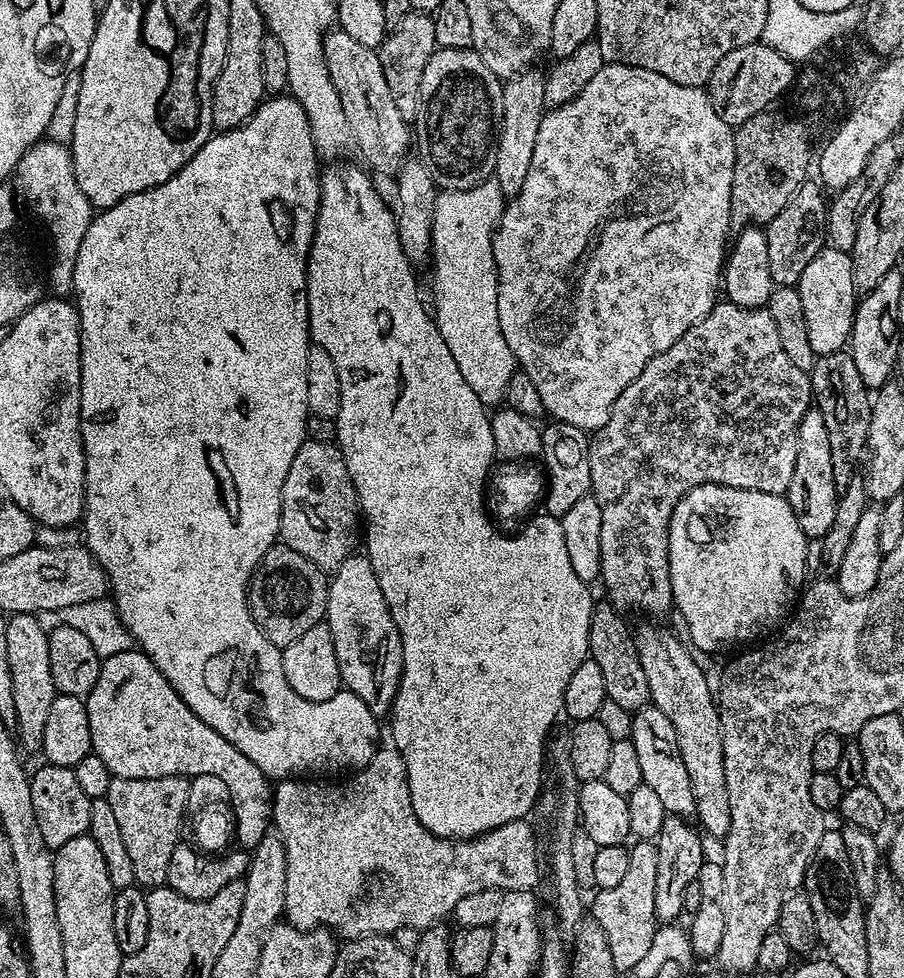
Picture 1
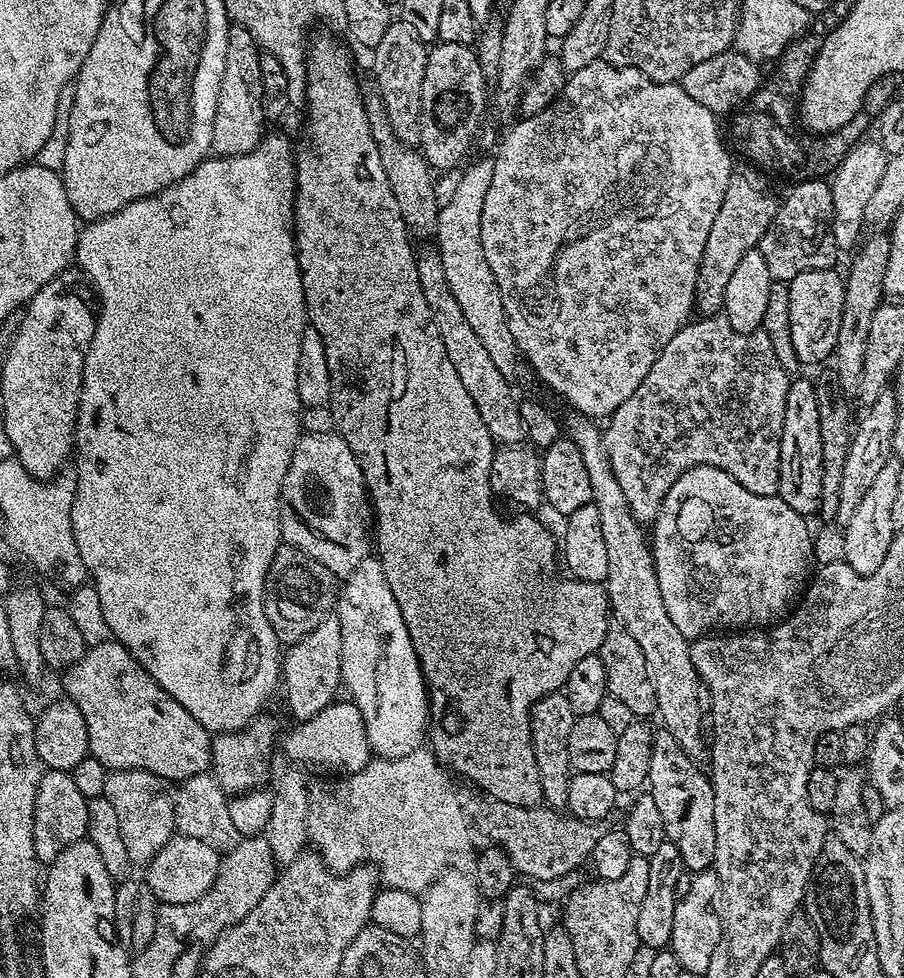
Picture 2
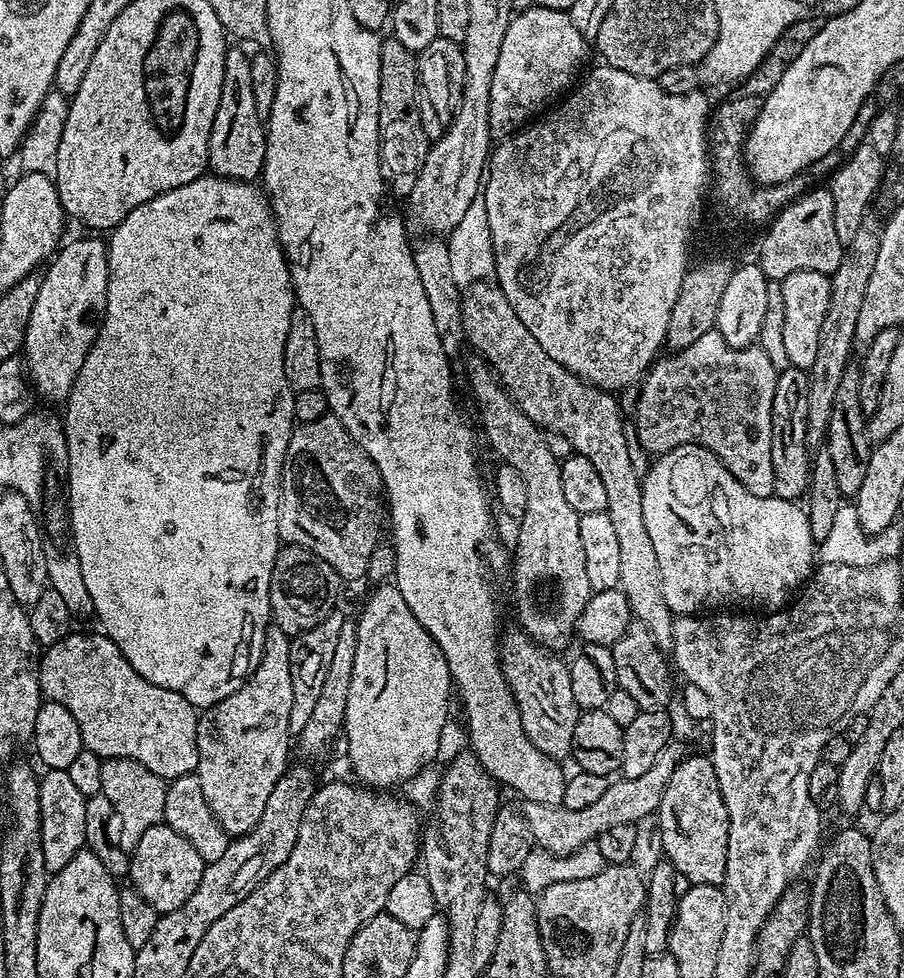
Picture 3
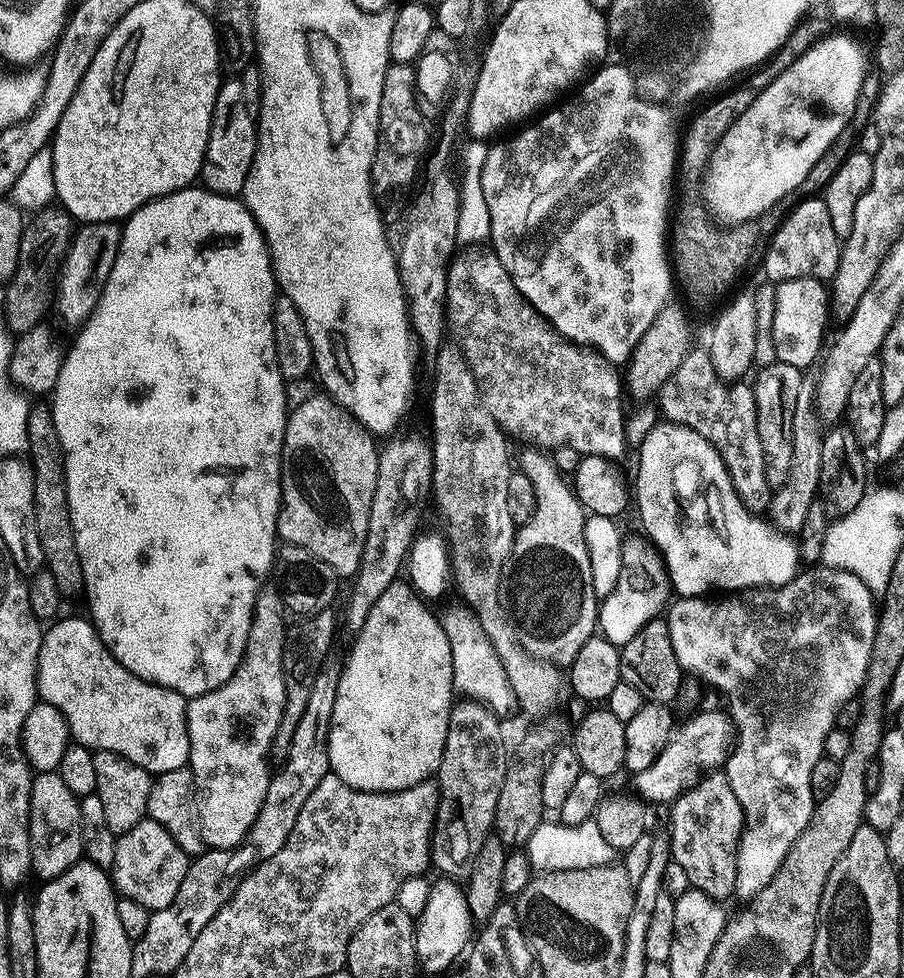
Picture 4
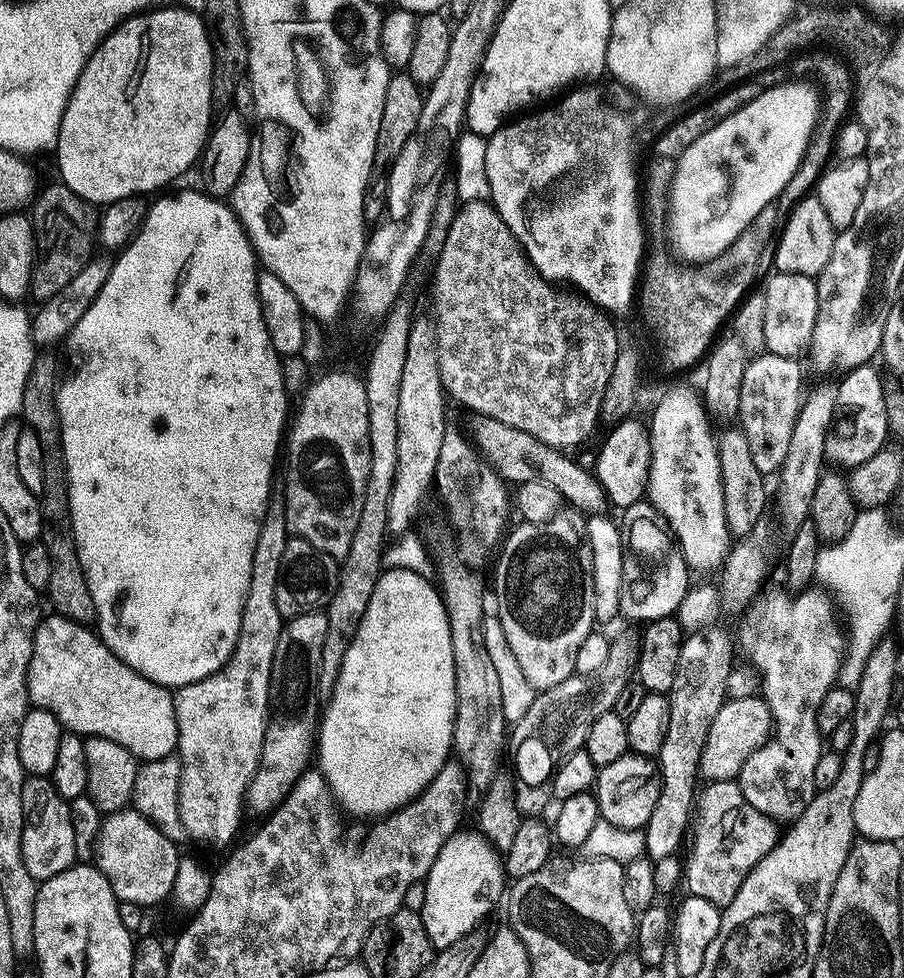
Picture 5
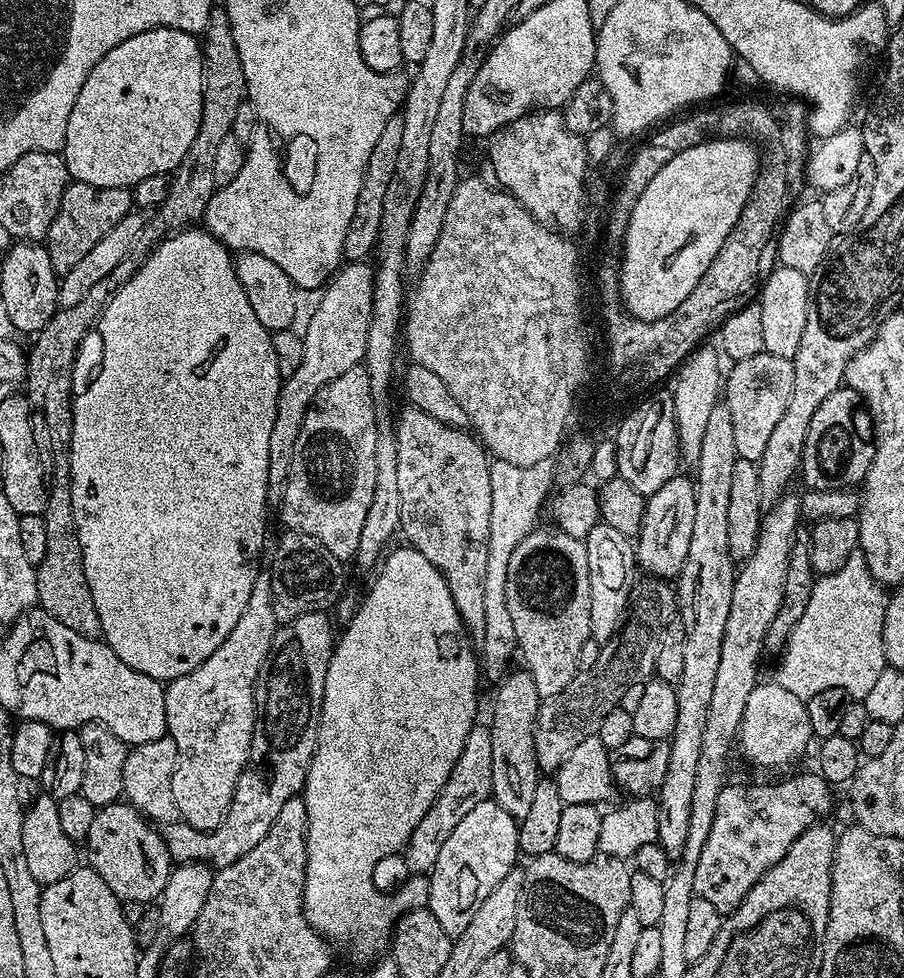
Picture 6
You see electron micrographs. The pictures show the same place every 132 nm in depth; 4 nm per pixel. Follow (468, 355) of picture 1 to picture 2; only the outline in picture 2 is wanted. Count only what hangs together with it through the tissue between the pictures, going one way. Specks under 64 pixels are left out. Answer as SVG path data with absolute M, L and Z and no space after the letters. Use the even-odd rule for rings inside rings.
M486 158L477 164L471 164L463 169L464 177L457 182L452 197L446 202L443 201L440 221L436 223L438 247L442 252L446 282L450 282L450 290L454 290L458 306L462 306L462 314L466 314L470 326L474 326L475 332L478 333L478 338L482 338L490 358L494 358L494 366L498 366L504 376L512 378L515 377L518 349L508 329L508 319L502 306L498 282L494 282L494 270L490 270L486 262L480 237L482 202L486 202L486 190L490 190L490 178L494 178L494 159Z

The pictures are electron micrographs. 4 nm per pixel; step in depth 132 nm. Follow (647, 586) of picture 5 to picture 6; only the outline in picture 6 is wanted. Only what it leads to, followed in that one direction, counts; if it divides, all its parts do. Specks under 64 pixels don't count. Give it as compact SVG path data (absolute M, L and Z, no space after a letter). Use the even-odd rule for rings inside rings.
M678 474L662 486L654 495L644 501L644 521L640 535L635 537L636 558L641 569L644 568L652 578L675 578L679 576L690 551L690 534L694 531L694 498L696 486L684 474Z

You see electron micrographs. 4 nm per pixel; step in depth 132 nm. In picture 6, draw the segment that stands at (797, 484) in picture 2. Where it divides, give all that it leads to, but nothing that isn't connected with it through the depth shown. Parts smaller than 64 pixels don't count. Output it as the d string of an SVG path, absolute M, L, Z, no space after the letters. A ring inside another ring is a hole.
M759 352L754 354L754 358L746 358L745 360L737 360L731 365L732 369L727 369L726 379L722 384L722 402L727 405L730 410L730 418L734 421L734 446L738 446L738 457L742 460L751 460L758 462L762 458L762 453L766 450L766 441L770 438L770 433L774 431L774 425L782 419L782 414L786 410L786 402L790 402L790 390L794 390L794 366L790 360L786 358L778 358L769 352Z

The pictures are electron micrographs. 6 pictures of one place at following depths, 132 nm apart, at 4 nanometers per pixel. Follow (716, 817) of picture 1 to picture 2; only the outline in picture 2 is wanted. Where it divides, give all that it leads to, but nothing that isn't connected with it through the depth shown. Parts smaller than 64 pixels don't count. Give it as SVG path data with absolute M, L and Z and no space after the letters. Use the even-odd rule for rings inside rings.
M572 414L568 424L566 420L566 436L582 450L582 462L586 462L586 474L590 474L592 487L592 503L598 506L598 514L602 517L602 539L606 542L606 559L608 561L608 579L606 581L606 600L616 611L615 619L630 630L638 642L642 654L646 657L646 670L650 670L650 682L654 682L654 694L658 697L658 720L663 727L674 734L678 746L690 754L690 758L697 762L704 762L710 756L710 744L706 739L706 708L700 705L702 700L702 685L700 675L694 670L694 662L690 662L689 641L674 626L670 614L666 614L666 602L662 602L662 590L658 590L658 574L656 563L652 557L652 545L645 525L639 524L630 510L630 502L626 502L626 494L622 494L622 486L618 486L618 478L614 478L614 470L610 466L608 451L604 445L604 434L599 424L591 416Z

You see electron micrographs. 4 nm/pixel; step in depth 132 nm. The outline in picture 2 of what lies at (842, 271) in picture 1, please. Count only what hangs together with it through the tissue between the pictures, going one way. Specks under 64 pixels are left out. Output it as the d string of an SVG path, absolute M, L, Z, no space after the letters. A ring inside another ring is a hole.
M835 267L822 270L806 270L793 280L787 281L790 290L790 338L801 365L820 364L831 357L834 342L838 342L838 325L842 323L842 302L844 301L844 276L836 273Z

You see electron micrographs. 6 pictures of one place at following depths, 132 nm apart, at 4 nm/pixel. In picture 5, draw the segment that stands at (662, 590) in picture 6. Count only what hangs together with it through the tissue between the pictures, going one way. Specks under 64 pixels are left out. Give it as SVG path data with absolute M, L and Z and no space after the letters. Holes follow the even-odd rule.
M628 626L625 632L620 632L615 637L609 639L610 654L606 654L606 662L602 662L602 670L598 670L589 676L581 676L574 674L570 678L566 678L566 682L562 682L558 686L548 688L545 692L536 694L533 698L533 704L522 719L514 724L510 732L510 744L516 747L516 772L520 775L519 783L524 786L544 786L553 779L553 769L536 768L536 760L528 753L528 739L532 739L534 743L541 744L546 751L552 756L560 756L566 758L572 752L579 752L583 749L586 742L586 734L590 734L590 726L594 726L597 718L602 718L602 714L613 711L618 702L618 694L622 694L622 690L635 677L636 667L638 666L638 658L640 657L640 637L641 633L636 632L635 627Z

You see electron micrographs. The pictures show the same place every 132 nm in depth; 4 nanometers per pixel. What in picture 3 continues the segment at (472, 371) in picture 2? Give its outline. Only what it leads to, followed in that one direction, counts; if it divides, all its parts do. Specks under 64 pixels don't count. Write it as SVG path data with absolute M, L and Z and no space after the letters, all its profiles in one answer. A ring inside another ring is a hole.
M473 358L468 364L468 384L472 387L472 396L480 407L480 424L484 434L492 443L492 448L501 457L503 463L514 466L526 481L526 514L518 521L520 528L516 532L516 557L510 560L512 572L512 604L516 607L516 620L519 627L531 640L548 650L560 650L574 636L588 599L593 594L589 580L586 579L586 556L582 554L582 538L580 537L580 513L566 502L566 494L562 494L562 476L560 461L556 460L546 446L545 433L506 394L500 380L492 373L491 367L479 358Z

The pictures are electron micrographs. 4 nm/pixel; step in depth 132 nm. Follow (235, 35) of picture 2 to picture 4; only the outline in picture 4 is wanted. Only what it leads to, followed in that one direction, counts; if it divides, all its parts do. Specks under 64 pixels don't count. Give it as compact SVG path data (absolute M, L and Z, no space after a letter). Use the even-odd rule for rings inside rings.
M225 79L218 90L218 98L214 102L214 114L212 115L212 125L210 126L210 138L206 142L206 154L204 155L204 165L200 167L199 179L203 187L209 192L217 192L229 198L236 198L244 191L244 183L250 174L250 166L254 162L256 153L256 134L258 131L257 117L246 110L246 102L242 99L242 86L239 79Z

